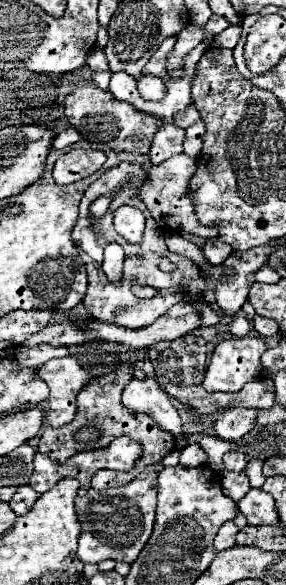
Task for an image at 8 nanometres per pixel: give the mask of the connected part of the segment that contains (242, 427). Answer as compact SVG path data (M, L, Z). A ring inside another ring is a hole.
M226 408L212 424L214 434L220 440L230 440L230 442L240 440L244 434L254 430L256 414L258 410L250 410L250 408Z

